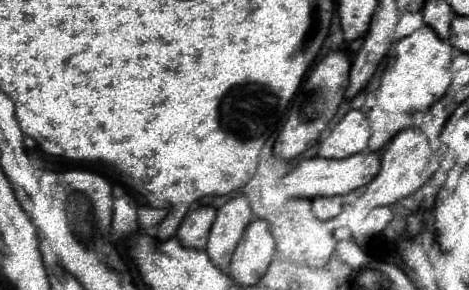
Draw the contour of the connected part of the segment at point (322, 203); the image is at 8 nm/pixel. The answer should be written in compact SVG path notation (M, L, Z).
M334 195L334 197L314 197L312 199L312 211L318 219L332 219L342 211L342 197Z

